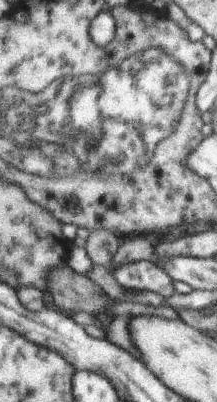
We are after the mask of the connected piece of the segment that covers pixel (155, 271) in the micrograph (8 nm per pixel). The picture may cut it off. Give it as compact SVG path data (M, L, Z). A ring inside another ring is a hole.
M154 260L130 262L118 266L112 273L116 282L128 290L150 290L164 299L176 293L171 278Z

